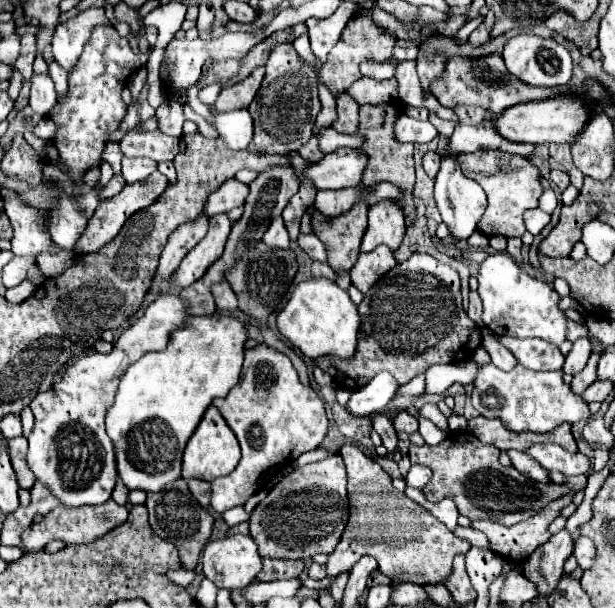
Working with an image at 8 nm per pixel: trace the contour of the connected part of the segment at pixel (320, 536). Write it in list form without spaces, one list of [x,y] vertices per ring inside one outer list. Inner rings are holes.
[[[340,454],[330,456],[320,462],[300,466],[286,474],[268,492],[268,496],[250,514],[250,536],[258,544],[258,554],[262,558],[282,558],[300,560],[312,558],[314,554],[332,554],[338,546],[344,526],[348,522],[348,496],[346,496],[346,468]]]

